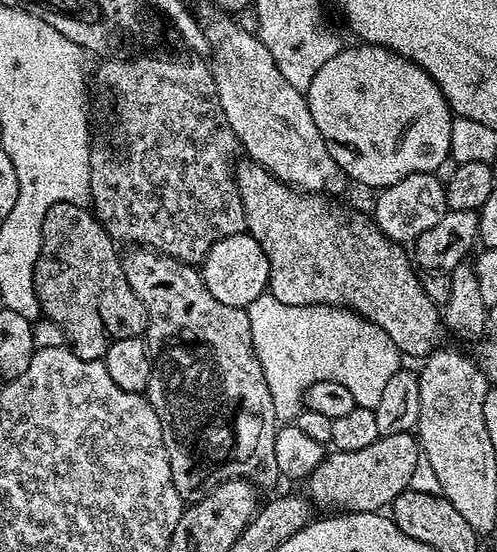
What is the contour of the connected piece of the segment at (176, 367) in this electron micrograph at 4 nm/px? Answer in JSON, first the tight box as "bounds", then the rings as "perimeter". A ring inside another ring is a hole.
{"bounds":[122,248,280,504],"perimeter":[[[131,248],[128,250],[131,251],[128,254],[124,253],[122,255],[125,280],[129,280],[129,288],[133,288],[133,292],[137,292],[137,300],[141,300],[141,304],[147,313],[145,341],[147,353],[151,355],[151,371],[149,372],[145,397],[153,408],[153,412],[157,412],[157,420],[161,420],[161,432],[165,440],[165,452],[169,456],[169,472],[173,472],[173,484],[177,488],[179,495],[182,496],[184,503],[190,504],[201,501],[209,491],[217,488],[221,483],[227,482],[231,478],[243,478],[256,488],[280,485],[279,469],[277,468],[277,460],[273,453],[273,440],[275,439],[275,431],[277,429],[273,396],[269,396],[269,386],[265,384],[265,378],[261,372],[261,364],[257,360],[255,349],[251,343],[251,321],[246,309],[242,306],[221,304],[221,300],[217,300],[209,292],[209,288],[205,288],[202,273],[192,263],[178,262],[175,258],[169,257],[168,254],[158,254],[157,251],[146,248]],[[242,406],[247,409],[247,430],[234,430],[231,427],[231,417]]]}

